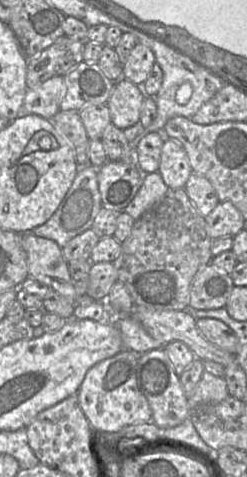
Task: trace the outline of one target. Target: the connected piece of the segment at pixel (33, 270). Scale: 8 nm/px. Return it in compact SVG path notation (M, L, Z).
M20 233L21 244L27 255L28 274L40 283L50 287L69 302L77 304L81 298L69 274L62 248L50 239L31 233Z

